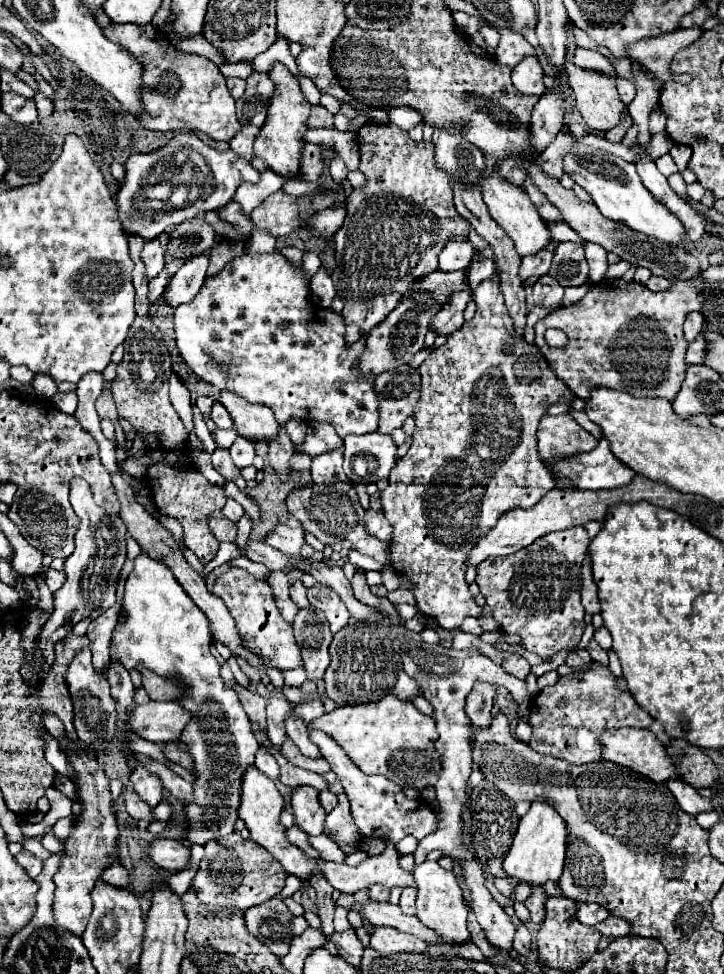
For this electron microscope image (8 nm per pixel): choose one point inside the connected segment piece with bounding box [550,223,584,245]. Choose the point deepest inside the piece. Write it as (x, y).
(560, 231)

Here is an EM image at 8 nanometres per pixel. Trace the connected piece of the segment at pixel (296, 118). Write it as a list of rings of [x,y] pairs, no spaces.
[[[276,63],[272,67],[270,75],[272,75],[272,81],[276,83],[276,93],[272,97],[268,117],[256,137],[254,155],[258,159],[262,159],[266,163],[266,167],[270,167],[280,177],[290,179],[290,181],[300,181],[302,179],[300,177],[300,157],[302,157],[302,149],[306,145],[304,133],[308,131],[308,117],[310,117],[312,105],[302,95],[296,77],[282,63]]]

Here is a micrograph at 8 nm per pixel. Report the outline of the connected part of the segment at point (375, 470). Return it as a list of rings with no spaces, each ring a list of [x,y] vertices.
[[[366,433],[366,435],[350,435],[344,437],[344,471],[352,481],[362,483],[376,483],[378,479],[386,479],[396,465],[398,445],[394,443],[392,435],[384,433]]]

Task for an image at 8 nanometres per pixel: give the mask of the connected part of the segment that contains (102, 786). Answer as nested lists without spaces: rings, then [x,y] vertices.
[[[80,747],[80,755],[68,755],[74,771],[78,777],[74,779],[78,791],[80,791],[80,803],[82,803],[82,815],[68,839],[64,839],[64,859],[54,875],[56,893],[54,893],[54,921],[64,927],[66,931],[74,935],[84,933],[93,908],[91,891],[96,879],[100,877],[102,869],[106,869],[116,859],[116,837],[118,837],[118,823],[112,811],[112,799],[110,799],[110,781],[106,779],[104,771],[96,763],[96,757],[92,749]]]

